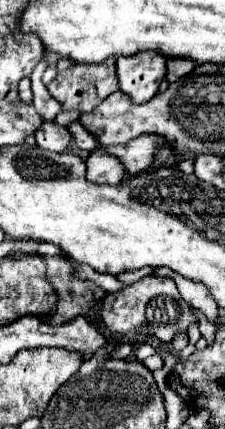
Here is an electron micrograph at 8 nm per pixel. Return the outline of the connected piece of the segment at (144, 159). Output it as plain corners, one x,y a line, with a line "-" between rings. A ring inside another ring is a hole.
143,135
143,137
137,137
135,141
129,141
127,145
101,147
101,151
107,155
113,155
113,157
119,157
119,161
123,161
123,165
127,169
127,175
139,175
149,169
151,161
153,161
153,153
161,145
171,147
171,143
163,137

